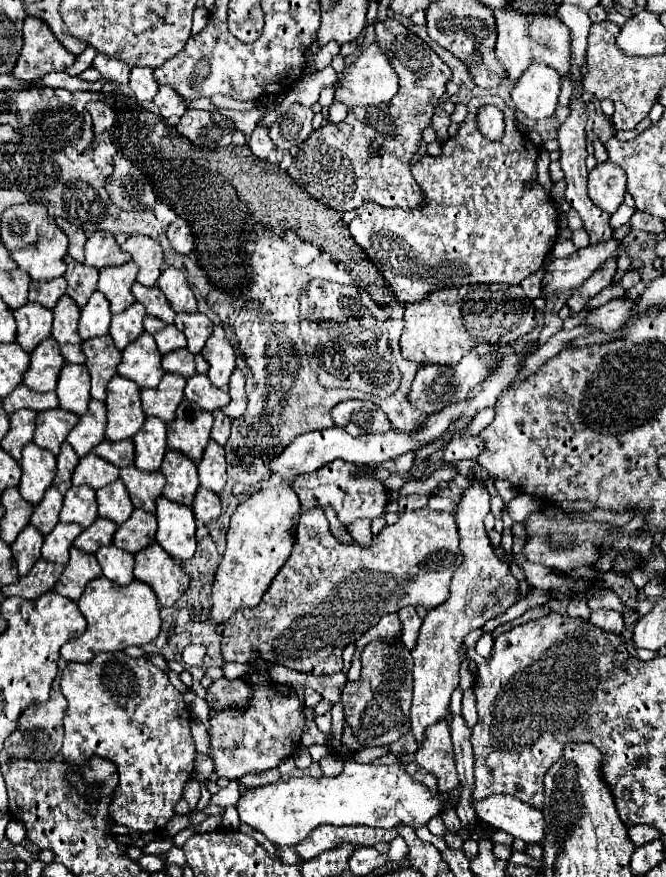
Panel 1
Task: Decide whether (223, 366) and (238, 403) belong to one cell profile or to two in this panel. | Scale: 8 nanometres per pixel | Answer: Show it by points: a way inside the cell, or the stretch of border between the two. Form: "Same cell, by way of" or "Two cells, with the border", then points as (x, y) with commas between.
Two cells, with the border (227, 389), (230, 381), (230, 376), (236, 369)

